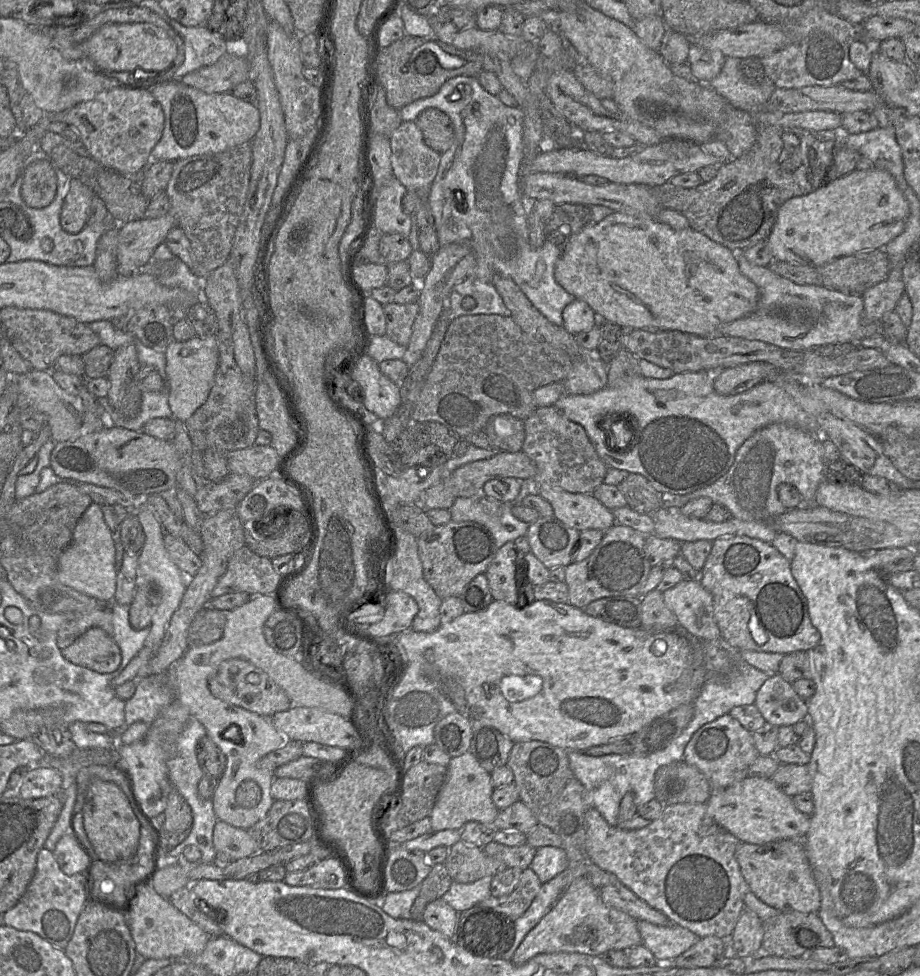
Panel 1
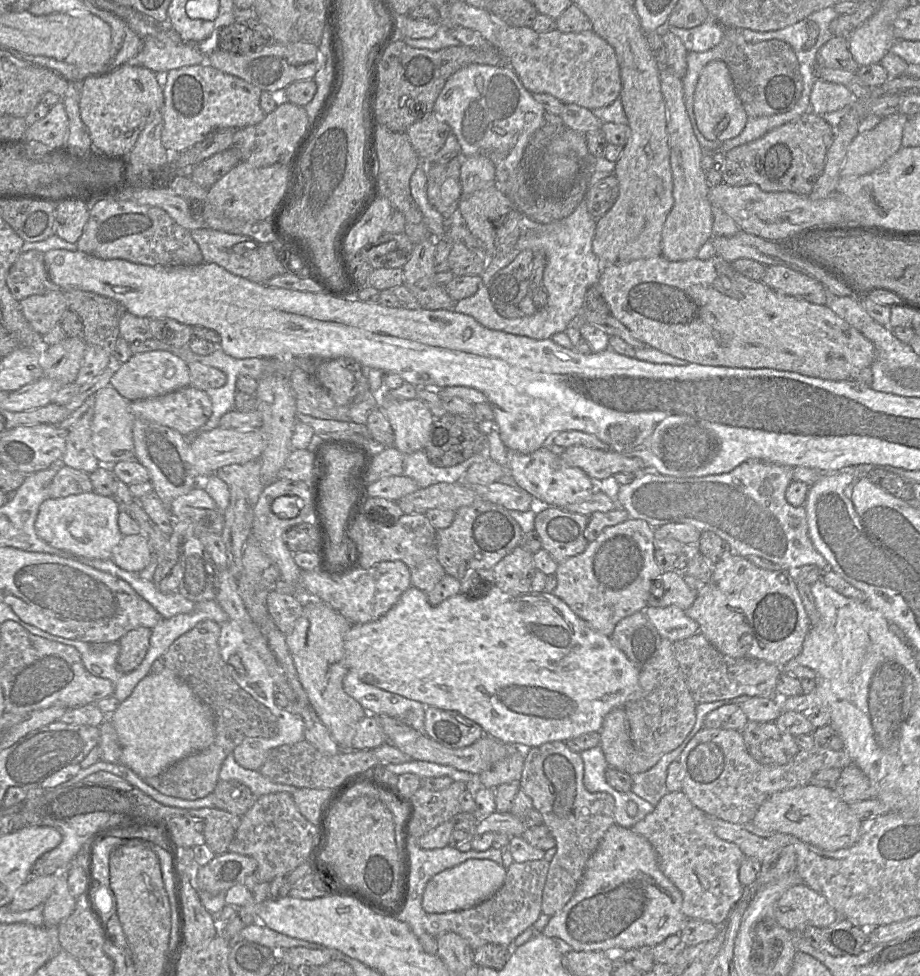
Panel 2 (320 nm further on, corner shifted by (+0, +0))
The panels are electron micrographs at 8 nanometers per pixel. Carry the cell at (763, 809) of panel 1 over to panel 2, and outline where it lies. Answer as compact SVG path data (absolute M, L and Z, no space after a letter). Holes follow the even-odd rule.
M809 784L772 794L759 807L751 822L763 831L792 835L820 849L836 851L857 842L862 820L832 788Z

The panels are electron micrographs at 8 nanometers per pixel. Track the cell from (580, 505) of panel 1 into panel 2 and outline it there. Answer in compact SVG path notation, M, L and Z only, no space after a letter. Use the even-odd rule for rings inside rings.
M543 446L536 451L523 454L508 450L510 473L517 485L529 492L537 503L546 503L550 507L565 508L570 504L587 500L595 491L601 491L582 469L567 466L559 451L552 452Z

